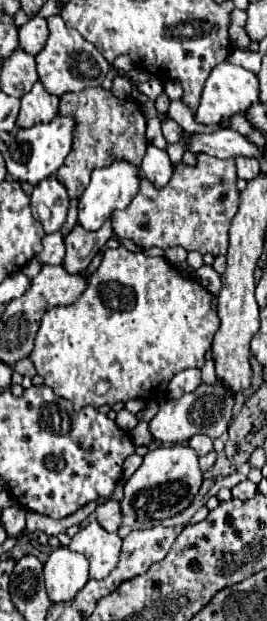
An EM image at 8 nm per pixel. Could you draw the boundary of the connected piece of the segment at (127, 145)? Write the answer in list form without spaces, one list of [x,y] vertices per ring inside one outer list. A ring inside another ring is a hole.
[[[97,86],[81,92],[65,92],[59,98],[59,114],[69,114],[77,122],[73,128],[71,152],[55,174],[55,178],[67,188],[69,198],[79,198],[83,194],[95,168],[109,166],[109,162],[117,162],[117,158],[125,158],[125,162],[133,162],[135,166],[141,164],[147,150],[147,120],[135,102],[121,102],[121,98],[115,98],[109,90]]]

